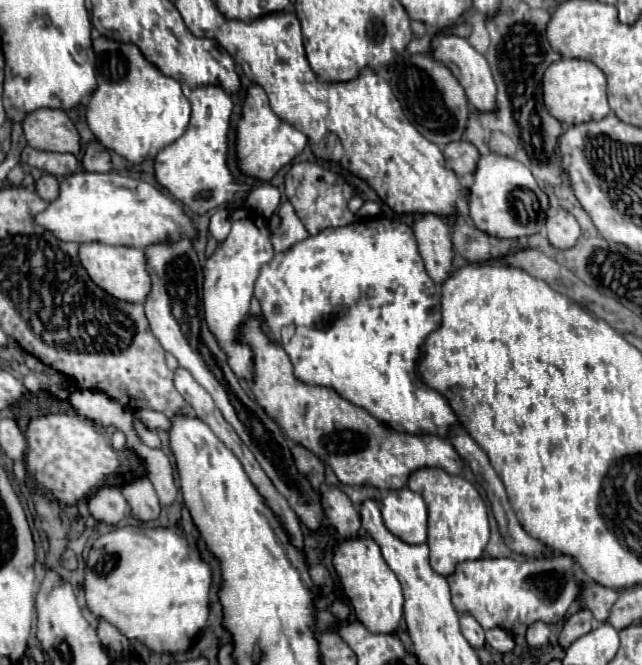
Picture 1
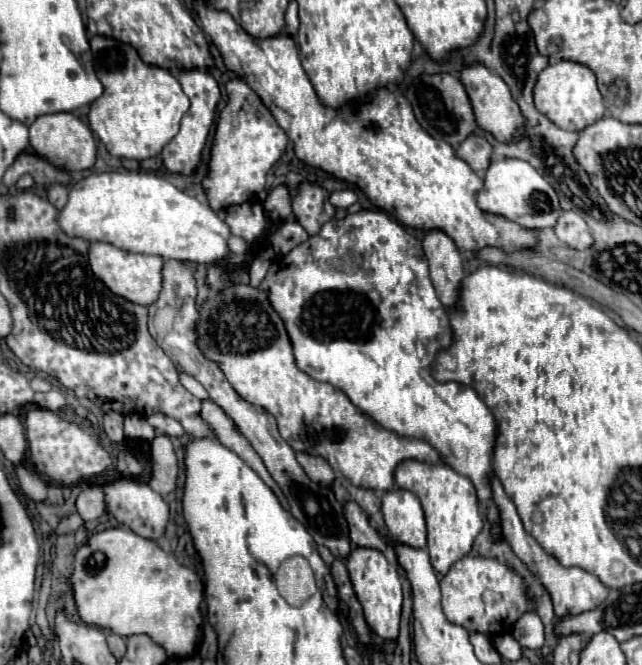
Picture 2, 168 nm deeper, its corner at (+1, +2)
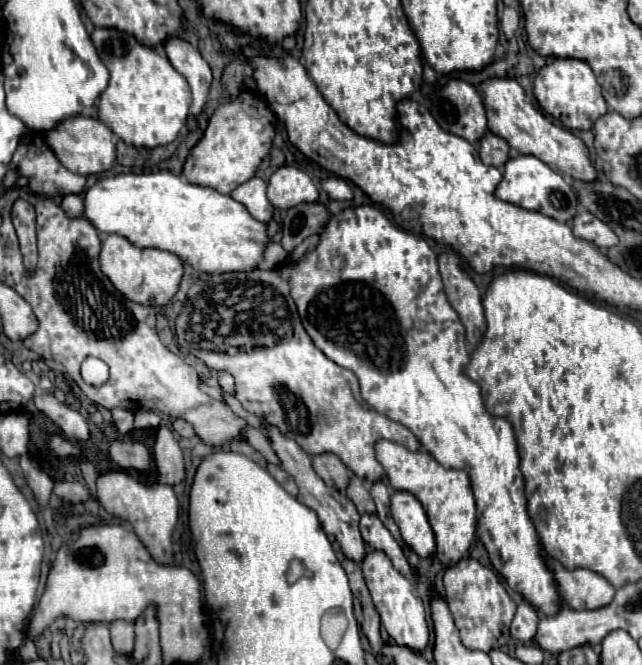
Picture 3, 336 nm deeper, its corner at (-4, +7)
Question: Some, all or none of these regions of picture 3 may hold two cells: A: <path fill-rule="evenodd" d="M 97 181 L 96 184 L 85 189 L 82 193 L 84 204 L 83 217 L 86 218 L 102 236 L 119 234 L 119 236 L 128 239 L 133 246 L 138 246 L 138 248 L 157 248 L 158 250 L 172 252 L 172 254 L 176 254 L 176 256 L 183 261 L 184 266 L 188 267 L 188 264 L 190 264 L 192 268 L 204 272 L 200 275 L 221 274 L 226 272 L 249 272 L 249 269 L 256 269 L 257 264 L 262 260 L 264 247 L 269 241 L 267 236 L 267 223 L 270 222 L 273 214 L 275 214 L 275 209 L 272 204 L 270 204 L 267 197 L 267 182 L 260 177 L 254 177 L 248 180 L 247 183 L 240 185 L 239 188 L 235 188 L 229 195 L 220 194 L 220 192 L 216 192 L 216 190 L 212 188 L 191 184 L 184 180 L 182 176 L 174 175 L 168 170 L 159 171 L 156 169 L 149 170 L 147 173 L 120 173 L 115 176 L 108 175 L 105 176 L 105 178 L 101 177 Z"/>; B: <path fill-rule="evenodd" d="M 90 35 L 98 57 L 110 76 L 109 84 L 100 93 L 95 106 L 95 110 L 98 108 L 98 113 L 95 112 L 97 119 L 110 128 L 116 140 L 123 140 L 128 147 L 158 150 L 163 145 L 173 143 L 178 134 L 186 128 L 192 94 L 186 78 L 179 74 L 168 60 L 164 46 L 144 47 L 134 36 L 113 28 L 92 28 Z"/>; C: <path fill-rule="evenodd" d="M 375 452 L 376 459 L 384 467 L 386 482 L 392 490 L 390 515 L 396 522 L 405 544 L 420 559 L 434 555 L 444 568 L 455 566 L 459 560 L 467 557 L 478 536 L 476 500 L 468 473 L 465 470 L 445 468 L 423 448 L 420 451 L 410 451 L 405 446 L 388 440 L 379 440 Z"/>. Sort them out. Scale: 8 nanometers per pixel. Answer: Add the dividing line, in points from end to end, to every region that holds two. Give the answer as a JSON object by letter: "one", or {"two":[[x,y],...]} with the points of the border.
{"A":{"two":[[229,194],[255,219],[266,224]]},"B":"one","C":{"two":[[392,490],[401,489],[409,491],[422,505],[433,532],[434,554]]}}

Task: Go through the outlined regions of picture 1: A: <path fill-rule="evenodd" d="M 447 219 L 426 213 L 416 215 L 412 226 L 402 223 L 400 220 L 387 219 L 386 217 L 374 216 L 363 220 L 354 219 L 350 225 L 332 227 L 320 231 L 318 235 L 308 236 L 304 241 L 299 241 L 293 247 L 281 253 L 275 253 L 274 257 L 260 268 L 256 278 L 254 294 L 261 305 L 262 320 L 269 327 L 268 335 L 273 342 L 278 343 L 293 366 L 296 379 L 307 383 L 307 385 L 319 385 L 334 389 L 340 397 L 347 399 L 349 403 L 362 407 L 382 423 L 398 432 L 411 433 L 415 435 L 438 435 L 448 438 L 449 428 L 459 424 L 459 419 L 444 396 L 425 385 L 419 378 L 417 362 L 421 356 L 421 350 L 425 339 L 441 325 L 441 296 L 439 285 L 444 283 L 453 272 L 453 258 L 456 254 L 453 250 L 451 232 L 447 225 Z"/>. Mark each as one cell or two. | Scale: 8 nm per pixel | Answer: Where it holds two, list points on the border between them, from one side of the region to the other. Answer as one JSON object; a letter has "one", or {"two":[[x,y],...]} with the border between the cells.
{"A":{"two":[[411,227],[425,271],[438,285]]}}

